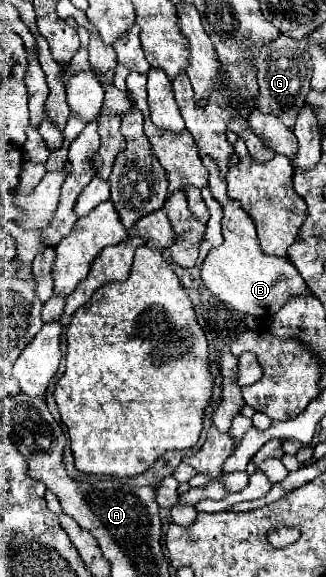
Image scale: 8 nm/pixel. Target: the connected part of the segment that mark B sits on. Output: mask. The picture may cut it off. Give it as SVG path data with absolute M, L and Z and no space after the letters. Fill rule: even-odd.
M203 158L203 166L209 170L209 188L213 198L223 206L223 244L213 248L201 266L201 278L205 286L213 292L213 296L221 298L227 306L243 312L255 314L259 318L267 314L275 314L287 298L293 294L307 294L307 286L297 272L297 268L289 262L289 258L275 258L263 254L259 248L259 238L255 234L255 224L239 206L239 202L227 196L227 182L219 178L219 170L215 170L215 162L211 158Z

